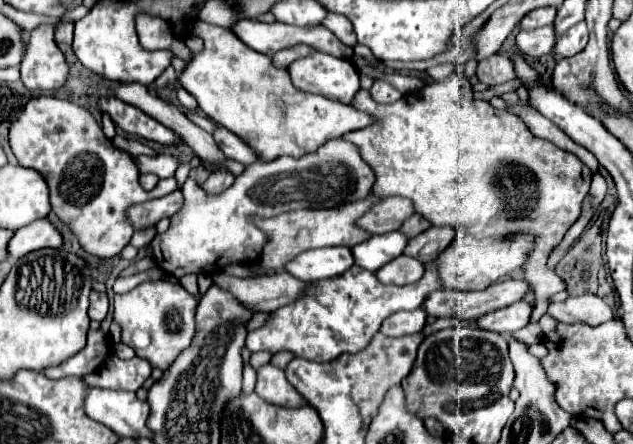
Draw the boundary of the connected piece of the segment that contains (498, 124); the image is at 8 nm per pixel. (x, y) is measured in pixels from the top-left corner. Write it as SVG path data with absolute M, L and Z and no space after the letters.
M452 73L446 81L430 83L420 93L404 95L392 105L380 105L372 101L368 91L360 91L350 105L372 115L376 121L344 135L344 139L358 145L362 159L374 169L376 183L372 193L376 197L408 197L414 205L414 213L422 215L432 225L450 225L474 235L476 239L496 235L532 235L538 247L528 253L528 263L522 265L522 271L538 297L538 305L532 309L530 317L530 323L538 323L548 307L546 297L564 291L564 283L555 271L546 268L546 259L550 249L562 241L564 233L580 217L592 173L576 155L558 149L546 139L534 137L520 117L508 111L496 111L490 103L478 101L468 93L468 87L470 85L464 75Z

